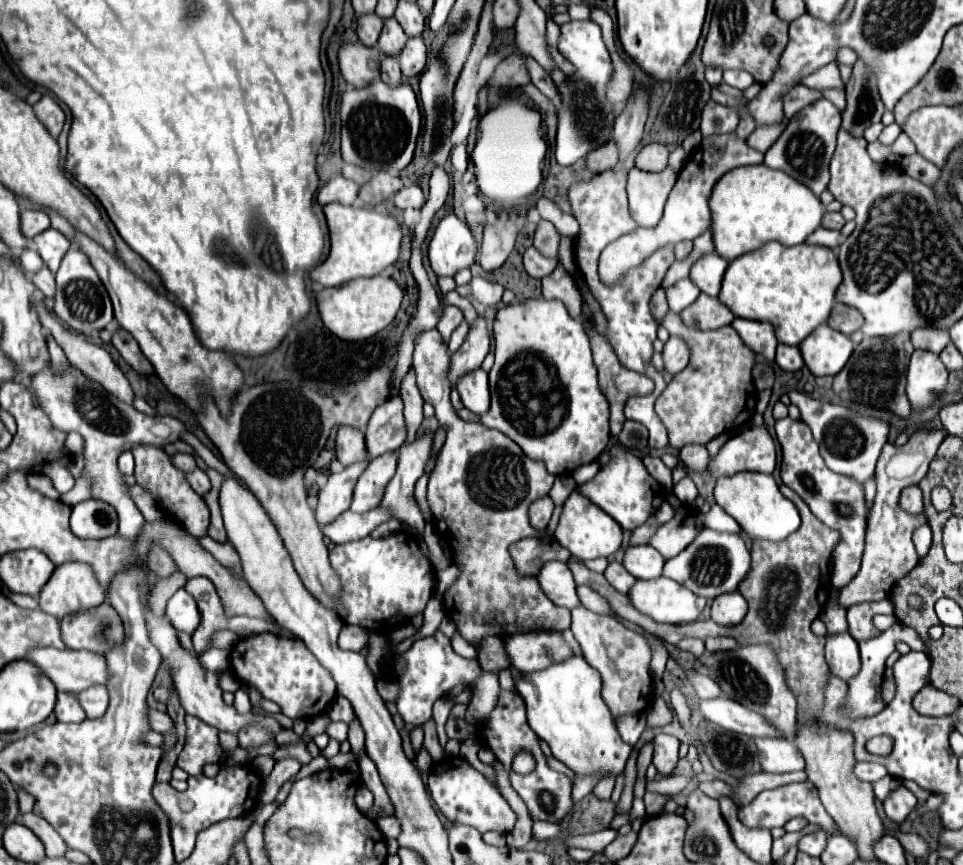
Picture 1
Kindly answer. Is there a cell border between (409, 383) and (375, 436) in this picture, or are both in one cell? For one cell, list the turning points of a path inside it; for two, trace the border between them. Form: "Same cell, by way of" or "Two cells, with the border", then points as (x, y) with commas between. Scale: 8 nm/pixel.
Two cells, with the border (398, 394), (401, 396), (401, 399), (403, 400), (403, 415), (405, 420), (406, 431), (405, 443)

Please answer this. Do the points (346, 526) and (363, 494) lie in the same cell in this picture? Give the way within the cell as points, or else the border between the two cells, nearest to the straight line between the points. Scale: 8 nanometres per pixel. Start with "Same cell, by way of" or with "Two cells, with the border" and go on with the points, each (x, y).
Two cells, with the border (350, 509), (352, 512), (364, 514), (364, 512), (371, 512), (372, 510), (374, 510), (374, 508), (379, 507)

